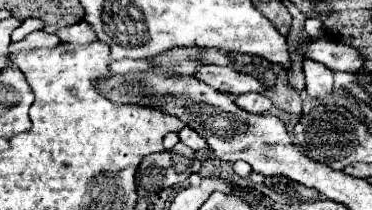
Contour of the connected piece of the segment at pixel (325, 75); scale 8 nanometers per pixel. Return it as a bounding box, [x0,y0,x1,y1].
[303,58,335,98]

